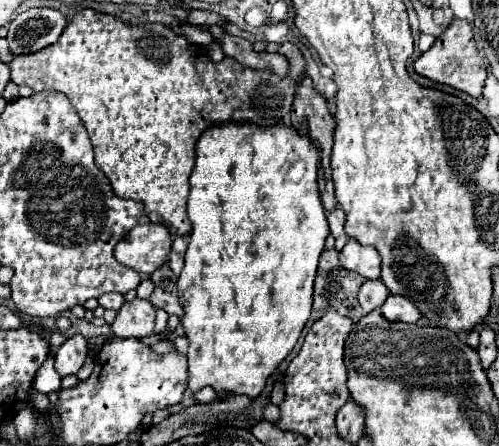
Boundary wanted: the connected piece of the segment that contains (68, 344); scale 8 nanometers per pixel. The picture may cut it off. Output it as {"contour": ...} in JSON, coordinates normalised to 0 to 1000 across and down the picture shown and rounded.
{"contour":[[[158,747],[142,751],[110,791],[110,827],[122,845],[154,836],[174,796],[174,760]]]}

